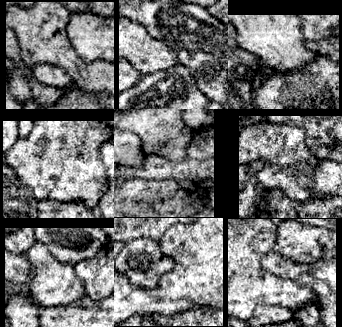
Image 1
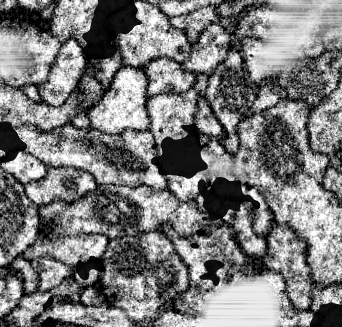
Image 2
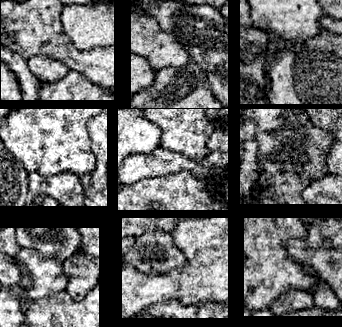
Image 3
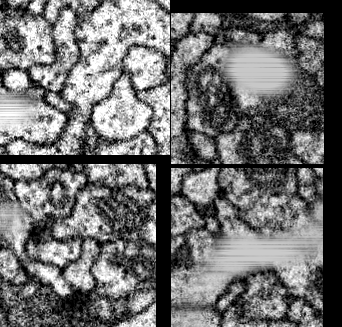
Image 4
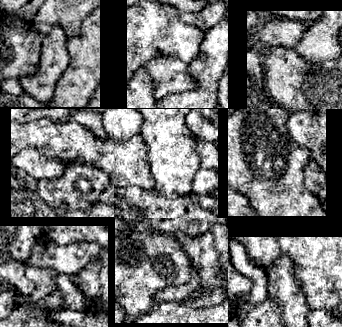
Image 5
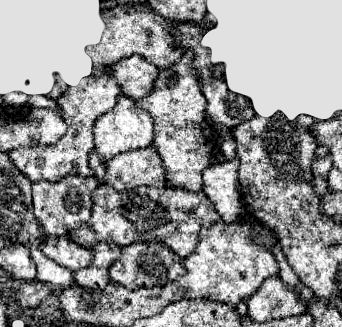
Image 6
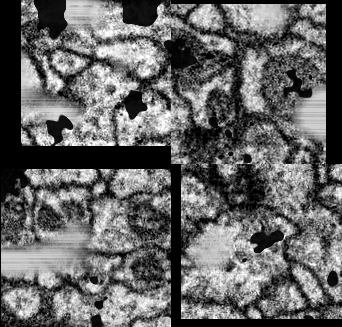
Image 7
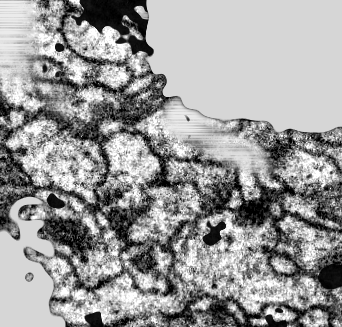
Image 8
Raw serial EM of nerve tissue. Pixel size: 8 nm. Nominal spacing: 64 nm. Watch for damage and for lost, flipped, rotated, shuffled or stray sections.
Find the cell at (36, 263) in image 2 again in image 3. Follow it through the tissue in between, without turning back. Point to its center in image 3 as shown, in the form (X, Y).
(5, 309)

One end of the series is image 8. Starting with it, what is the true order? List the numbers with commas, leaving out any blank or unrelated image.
8, 1, 3, 7, 6, 4, 5, 2

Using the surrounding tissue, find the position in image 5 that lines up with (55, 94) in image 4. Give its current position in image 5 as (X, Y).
(42, 100)

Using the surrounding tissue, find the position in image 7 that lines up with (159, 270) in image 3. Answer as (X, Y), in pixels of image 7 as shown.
(151, 285)

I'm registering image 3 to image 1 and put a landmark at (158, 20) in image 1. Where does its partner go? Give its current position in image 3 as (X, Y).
(169, 18)

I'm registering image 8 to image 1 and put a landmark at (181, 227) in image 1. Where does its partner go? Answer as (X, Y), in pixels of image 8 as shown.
(186, 228)

